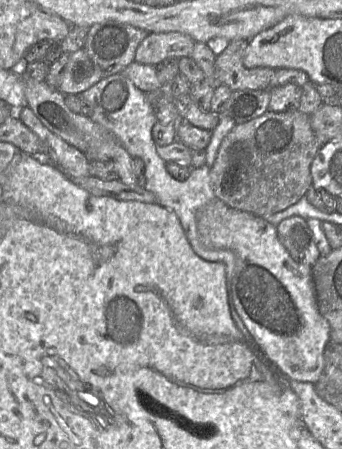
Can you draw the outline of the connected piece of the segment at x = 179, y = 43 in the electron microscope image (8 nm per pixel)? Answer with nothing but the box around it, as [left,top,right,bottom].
[135,32,196,66]

